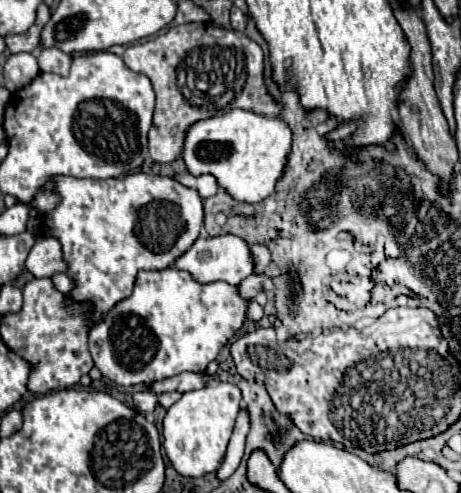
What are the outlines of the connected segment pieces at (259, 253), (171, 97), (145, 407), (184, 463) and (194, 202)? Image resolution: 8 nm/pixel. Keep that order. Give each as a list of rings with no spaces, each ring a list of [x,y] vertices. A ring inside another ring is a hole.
[[[262,244],[250,246],[250,256],[252,256],[252,264],[254,264],[254,274],[264,274],[264,268],[270,262],[270,254],[268,254],[266,246],[262,246]]]
[[[210,22],[174,26],[148,42],[132,44],[122,56],[124,64],[150,78],[156,92],[156,110],[148,132],[148,150],[154,162],[166,164],[182,154],[186,130],[204,118],[228,110],[252,110],[262,116],[278,116],[280,106],[264,86],[262,48],[240,32],[218,28]]]
[[[142,390],[142,392],[136,392],[134,394],[134,404],[136,404],[136,408],[142,414],[152,416],[154,414],[154,408],[158,404],[158,396],[154,392],[150,392],[150,390]]]
[[[212,382],[200,390],[186,392],[164,416],[164,450],[174,470],[182,476],[204,476],[216,472],[222,464],[236,416],[240,412],[242,392],[230,382]]]
[[[134,172],[124,178],[106,178],[106,180],[92,180],[92,178],[72,178],[72,176],[52,176],[50,182],[54,184],[54,192],[60,196],[56,208],[44,214],[40,232],[44,236],[56,238],[62,244],[62,258],[68,264],[68,276],[74,282],[74,288],[64,294],[72,302],[88,302],[92,306],[92,314],[88,318],[88,328],[100,324],[106,314],[124,298],[132,294],[132,286],[136,274],[140,270],[164,270],[170,268],[184,252],[192,248],[200,230],[202,230],[202,198],[196,190],[182,186],[174,178],[164,178],[156,174]],[[154,200],[166,200],[174,206],[154,204]]]

